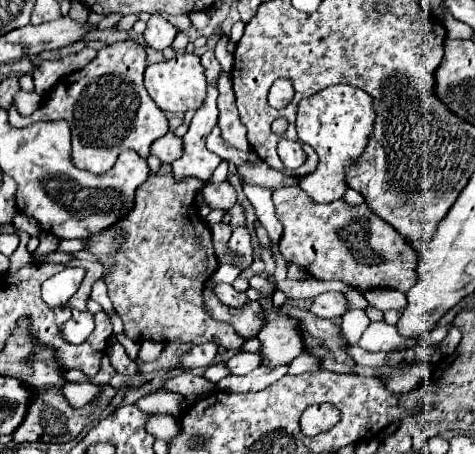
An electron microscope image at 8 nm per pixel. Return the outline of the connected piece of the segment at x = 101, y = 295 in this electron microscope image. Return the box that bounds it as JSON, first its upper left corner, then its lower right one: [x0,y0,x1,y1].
[90,279,115,317]

